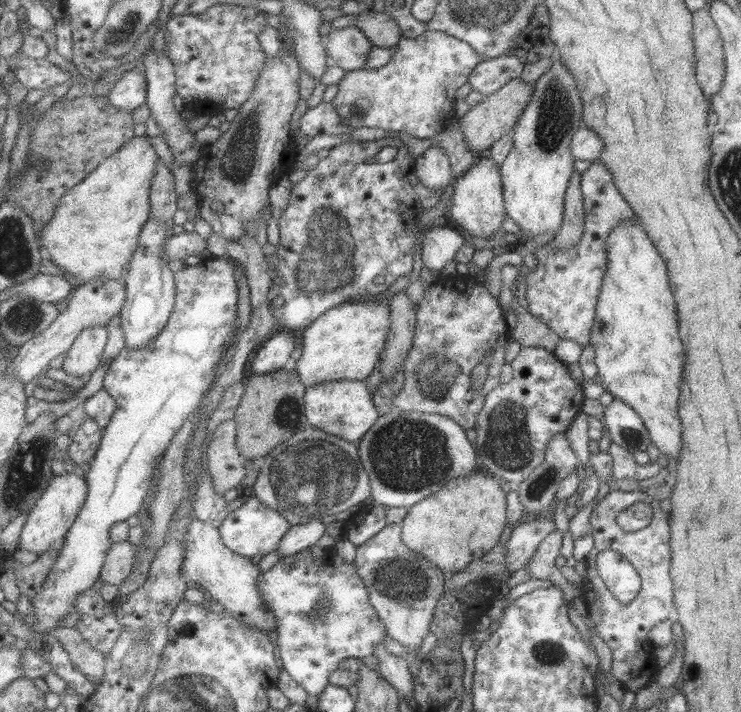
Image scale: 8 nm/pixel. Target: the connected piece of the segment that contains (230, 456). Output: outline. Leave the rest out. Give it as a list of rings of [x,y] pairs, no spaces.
[[[237,420],[224,422],[216,431],[214,441],[209,446],[210,471],[216,493],[226,496],[226,492],[238,488],[248,476],[237,440],[239,434]]]

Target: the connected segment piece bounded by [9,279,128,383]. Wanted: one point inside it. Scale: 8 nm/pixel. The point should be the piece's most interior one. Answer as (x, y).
(93, 304)

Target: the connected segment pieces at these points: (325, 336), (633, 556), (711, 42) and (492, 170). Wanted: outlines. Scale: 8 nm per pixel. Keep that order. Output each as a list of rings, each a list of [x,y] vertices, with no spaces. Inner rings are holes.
[[[377,298],[338,305],[303,333],[303,355],[297,372],[306,387],[313,388],[335,381],[366,382],[381,364],[388,338],[392,332],[392,304]]]
[[[611,490],[604,498],[598,501],[597,506],[593,508],[591,512],[591,526],[594,537],[594,548],[585,558],[588,567],[588,576],[583,579],[582,599],[584,599],[584,605],[586,605],[588,613],[591,614],[595,631],[603,638],[604,642],[608,644],[612,652],[611,673],[613,679],[620,682],[620,686],[622,686],[625,692],[632,691],[635,693],[640,689],[645,690],[652,687],[654,677],[660,669],[658,662],[656,662],[656,648],[650,640],[650,632],[652,628],[662,623],[662,621],[673,618],[676,611],[674,583],[670,574],[672,560],[670,514],[663,512],[660,508],[660,501],[654,500],[654,498],[646,495],[644,492],[638,490]],[[637,502],[650,504],[653,508],[653,517],[650,524],[642,528],[642,530],[626,532],[626,530],[622,530],[618,522],[616,522],[616,515],[621,513],[624,509],[631,508]],[[608,549],[616,550],[616,552],[623,554],[626,560],[629,560],[634,565],[634,568],[636,568],[640,575],[641,590],[636,595],[636,598],[634,598],[632,602],[628,602],[628,604],[623,604],[623,602],[620,602],[620,600],[612,594],[612,591],[606,586],[606,583],[602,580],[602,577],[597,571],[598,553]]]
[[[707,8],[693,16],[693,41],[696,55],[696,78],[703,93],[709,98],[716,94],[724,82],[725,54],[723,40]]]
[[[487,154],[480,155],[479,159],[464,175],[456,178],[453,188],[452,205],[447,208],[446,217],[450,224],[464,234],[468,233],[474,237],[480,236],[480,238],[487,239],[498,230],[502,230],[502,222],[507,214],[500,164],[492,161]]]

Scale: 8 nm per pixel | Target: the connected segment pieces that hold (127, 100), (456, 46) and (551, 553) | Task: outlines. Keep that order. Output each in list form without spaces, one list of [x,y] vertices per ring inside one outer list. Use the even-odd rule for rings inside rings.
[[[142,69],[126,72],[115,84],[109,97],[120,109],[130,112],[138,110],[149,101],[148,75]]]
[[[431,30],[418,38],[408,38],[404,37],[400,44],[398,45],[398,51],[396,51],[396,57],[390,61],[390,64],[384,66],[384,68],[363,68],[355,71],[347,72],[345,77],[340,82],[340,92],[338,96],[333,100],[338,107],[338,113],[344,117],[344,123],[352,125],[354,128],[359,128],[361,126],[367,126],[372,128],[383,128],[386,130],[396,130],[396,132],[408,132],[411,136],[418,139],[430,139],[434,138],[437,133],[441,130],[448,130],[457,120],[456,116],[456,106],[460,106],[460,97],[458,96],[459,89],[463,85],[468,83],[468,78],[472,74],[472,70],[475,70],[476,65],[482,62],[482,57],[480,53],[476,52],[476,49],[470,45],[470,43],[464,41],[464,39],[456,38],[455,36],[449,35],[444,31]]]
[[[556,530],[539,544],[538,550],[530,558],[528,576],[553,582],[556,587],[562,589],[564,600],[569,603],[574,597],[578,597],[579,590],[556,567],[556,557],[560,554],[560,549],[563,548],[562,537],[563,534]]]

